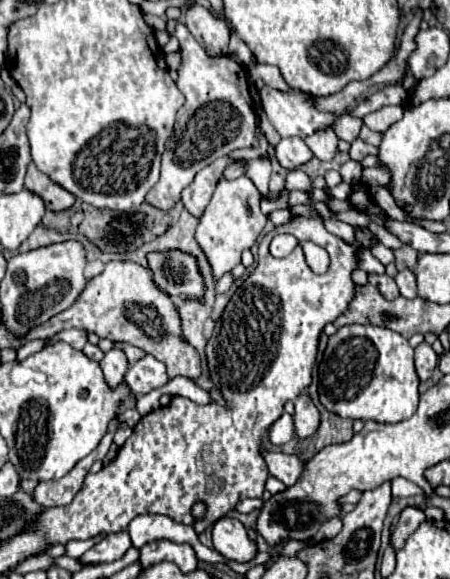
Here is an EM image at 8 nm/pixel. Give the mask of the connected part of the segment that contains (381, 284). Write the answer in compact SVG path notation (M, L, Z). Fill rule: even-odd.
M384 274L384 276L376 276L376 282L378 282L376 288L380 290L380 294L382 294L386 300L396 300L396 296L400 296L394 278L390 278L388 274Z

